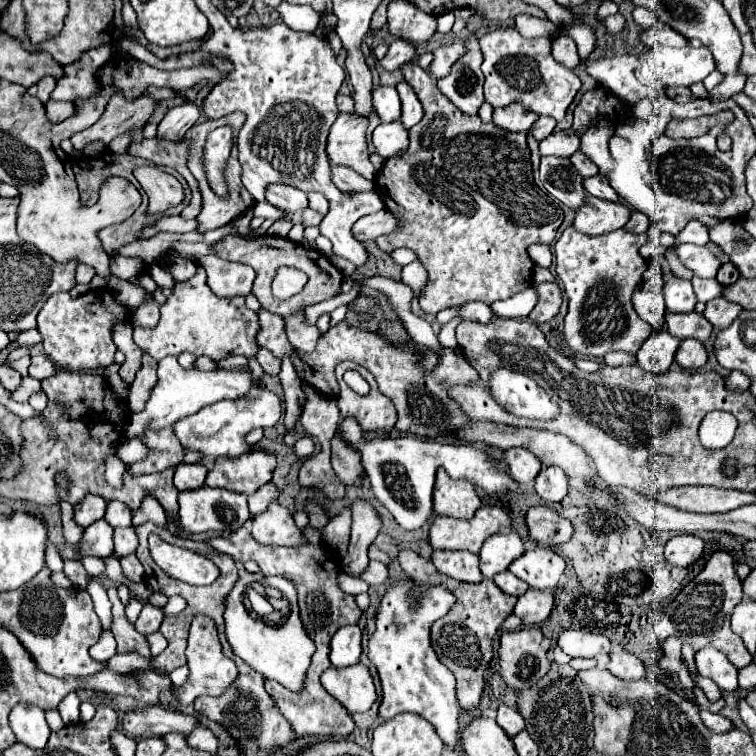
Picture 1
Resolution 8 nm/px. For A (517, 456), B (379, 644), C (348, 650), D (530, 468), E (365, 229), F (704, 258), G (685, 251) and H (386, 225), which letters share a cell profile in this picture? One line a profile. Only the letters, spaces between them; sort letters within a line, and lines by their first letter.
A D
B
C
E H
F G

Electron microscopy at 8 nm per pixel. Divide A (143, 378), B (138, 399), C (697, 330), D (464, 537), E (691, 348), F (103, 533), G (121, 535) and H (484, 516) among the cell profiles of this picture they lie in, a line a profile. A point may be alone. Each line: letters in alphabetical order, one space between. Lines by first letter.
A B
C
D H
E
F
G

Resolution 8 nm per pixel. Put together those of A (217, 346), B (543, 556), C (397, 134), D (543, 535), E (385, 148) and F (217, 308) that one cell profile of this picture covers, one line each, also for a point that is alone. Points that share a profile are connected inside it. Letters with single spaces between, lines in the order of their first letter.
A F
B
C E
D

